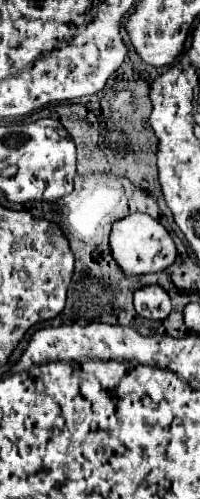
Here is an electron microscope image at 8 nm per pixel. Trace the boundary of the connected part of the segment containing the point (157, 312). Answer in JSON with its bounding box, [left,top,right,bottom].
[135,284,171,320]

